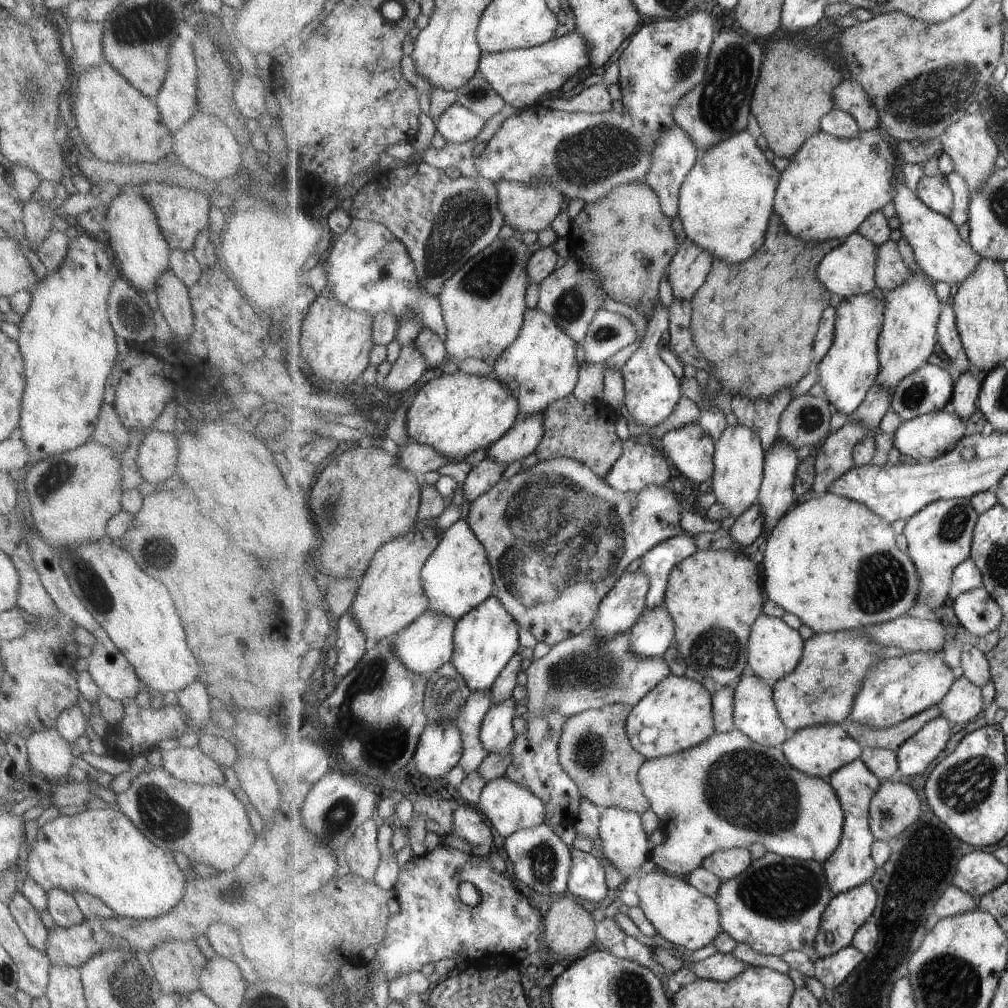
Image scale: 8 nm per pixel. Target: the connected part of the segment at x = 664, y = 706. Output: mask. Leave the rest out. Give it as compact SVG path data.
M671 673L633 707L626 729L634 745L649 760L689 750L717 733L713 696L701 682Z

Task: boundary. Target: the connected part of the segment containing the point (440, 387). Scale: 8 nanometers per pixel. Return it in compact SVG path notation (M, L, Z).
M456 371L453 374L445 375L442 373L438 377L431 379L428 383L423 385L416 396L413 398L413 402L408 408L408 431L410 438L413 441L420 443L430 444L434 446L437 451L441 454L445 453L450 459L453 459L454 462L461 462L463 459L466 459L467 455L481 450L481 448L493 446L498 440L501 440L516 424L517 419L520 416L520 402L517 399L517 395L514 393L514 390L507 384L504 383L499 377L495 376L494 372L491 375L472 375L467 374L467 372Z

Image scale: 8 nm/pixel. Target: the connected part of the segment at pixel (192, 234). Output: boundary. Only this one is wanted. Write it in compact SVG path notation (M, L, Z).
M146 182L140 186L141 194L156 216L161 234L170 249L189 251L198 232L207 224L209 200L202 192L171 183Z

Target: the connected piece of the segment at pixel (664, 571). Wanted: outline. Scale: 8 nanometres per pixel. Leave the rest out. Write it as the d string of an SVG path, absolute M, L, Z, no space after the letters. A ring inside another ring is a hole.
M683 529L682 533L659 543L644 555L637 571L645 573L650 580L647 607L655 608L665 603L671 571L697 551L694 534Z

